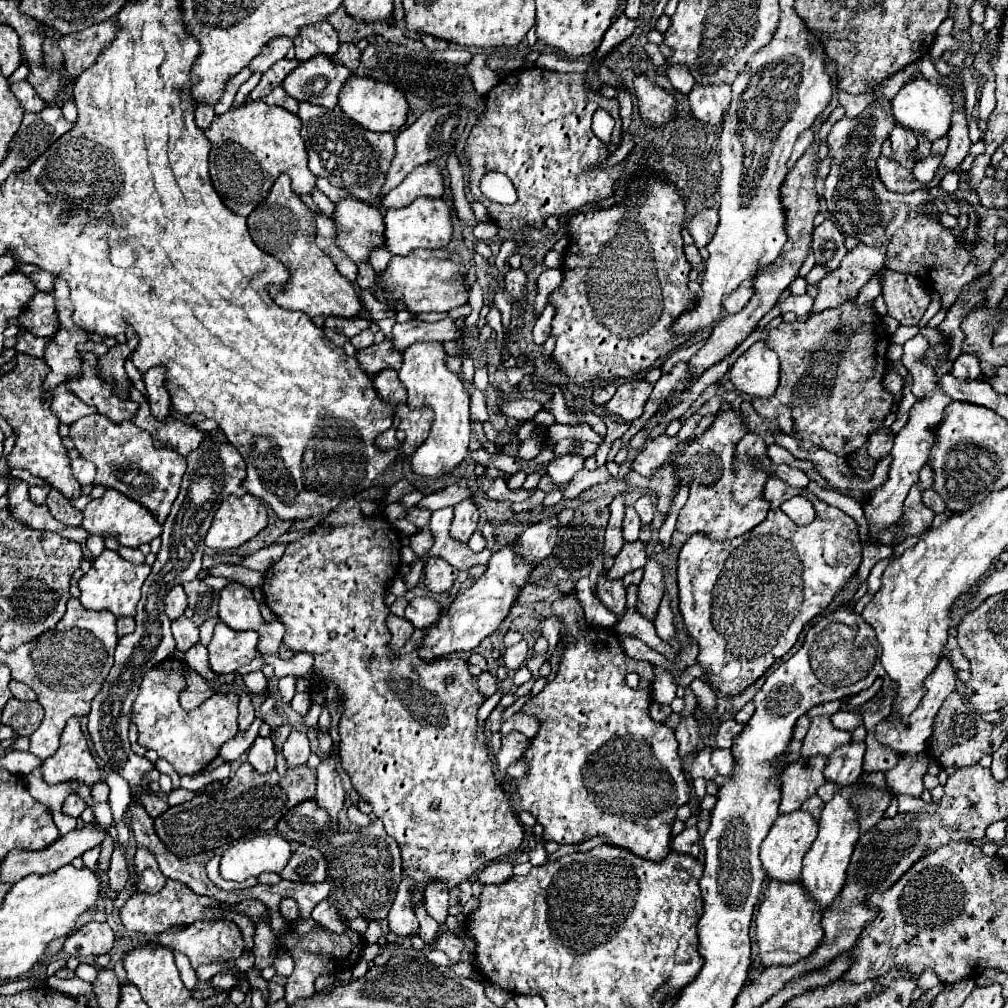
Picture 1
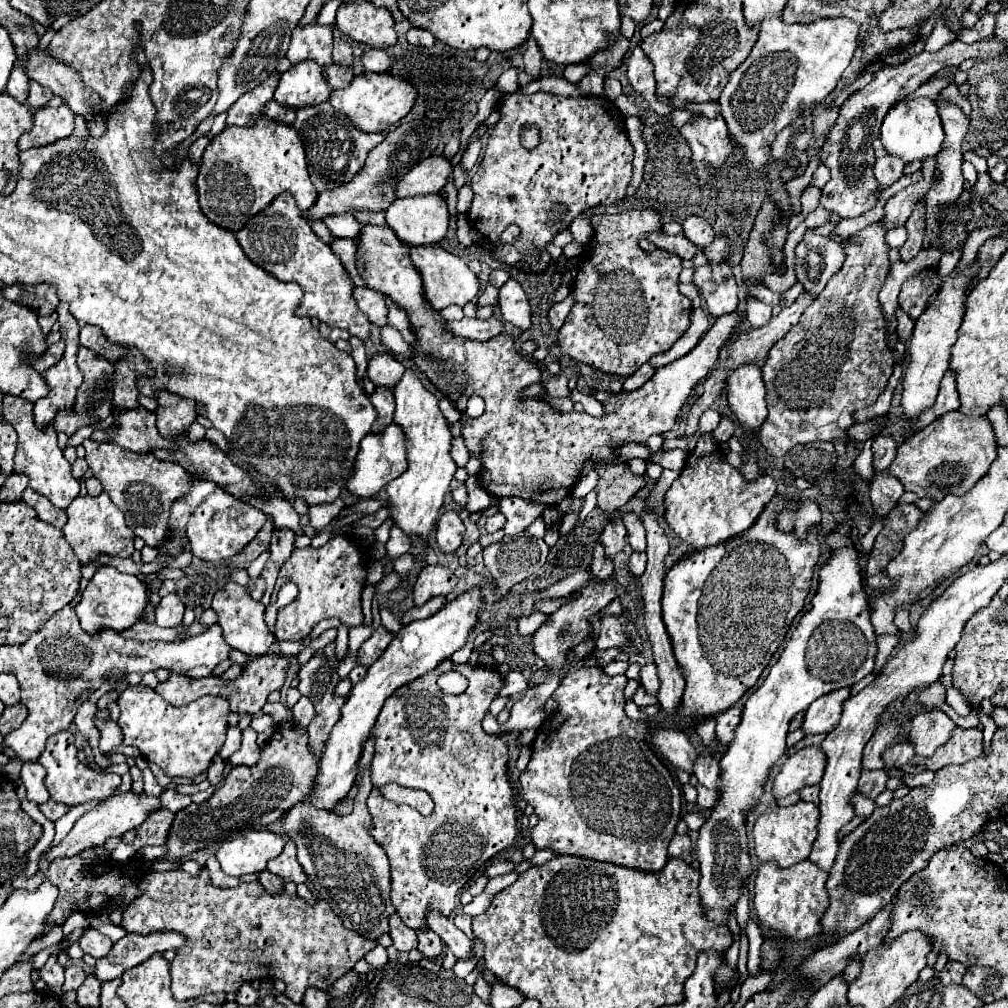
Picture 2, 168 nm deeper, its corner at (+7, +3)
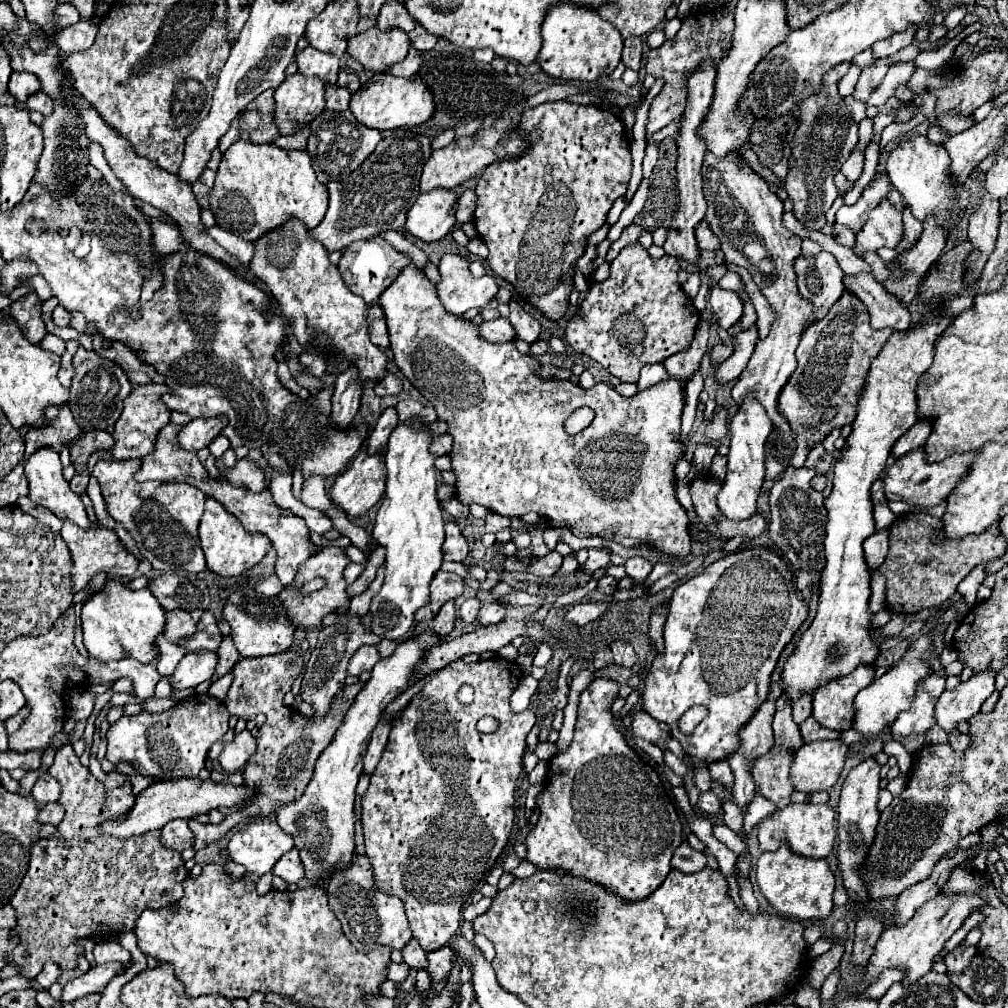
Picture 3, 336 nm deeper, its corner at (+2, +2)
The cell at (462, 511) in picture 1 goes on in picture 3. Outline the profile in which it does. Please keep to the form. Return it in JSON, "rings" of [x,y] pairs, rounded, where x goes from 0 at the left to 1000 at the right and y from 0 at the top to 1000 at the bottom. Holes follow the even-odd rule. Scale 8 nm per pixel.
{"rings":[[[442,518],[440,526],[442,526],[442,536],[438,540],[440,556],[460,558],[460,554],[464,552],[464,538],[460,536],[454,520],[452,518]]]}

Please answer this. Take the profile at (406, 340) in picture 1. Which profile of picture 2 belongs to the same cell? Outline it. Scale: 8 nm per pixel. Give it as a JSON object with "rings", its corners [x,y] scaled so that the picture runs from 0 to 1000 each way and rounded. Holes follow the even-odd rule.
{"rings":[[[459,314],[457,318],[441,318],[441,320],[449,332],[459,334],[459,336],[469,336],[469,338],[483,338],[499,328],[497,320],[491,314],[487,314],[483,318],[477,318],[473,314],[471,316]]]}

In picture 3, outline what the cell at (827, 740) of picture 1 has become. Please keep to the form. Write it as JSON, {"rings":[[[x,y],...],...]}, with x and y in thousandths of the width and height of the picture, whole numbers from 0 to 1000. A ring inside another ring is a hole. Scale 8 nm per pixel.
{"rings":[[[853,659],[847,667],[843,667],[843,671],[833,671],[831,675],[823,675],[823,679],[812,683],[812,687],[808,687],[808,714],[817,722],[843,724],[843,714],[847,714],[847,690],[867,677],[867,667],[869,659]]]}

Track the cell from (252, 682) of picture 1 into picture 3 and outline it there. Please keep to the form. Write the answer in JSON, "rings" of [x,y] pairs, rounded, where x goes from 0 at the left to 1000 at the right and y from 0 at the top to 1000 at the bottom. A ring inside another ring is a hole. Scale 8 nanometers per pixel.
{"rings":[[[227,667],[226,669],[211,677],[209,682],[207,683],[206,688],[217,694],[221,694],[224,691],[230,675],[231,669]]]}

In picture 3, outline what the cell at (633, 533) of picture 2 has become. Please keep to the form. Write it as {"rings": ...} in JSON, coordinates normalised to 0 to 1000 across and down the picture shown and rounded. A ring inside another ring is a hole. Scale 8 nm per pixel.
{"rings":[[[625,554],[625,556],[621,556],[619,565],[621,565],[623,573],[627,573],[629,577],[639,577],[643,573],[643,569],[647,567],[647,560],[639,554]]]}

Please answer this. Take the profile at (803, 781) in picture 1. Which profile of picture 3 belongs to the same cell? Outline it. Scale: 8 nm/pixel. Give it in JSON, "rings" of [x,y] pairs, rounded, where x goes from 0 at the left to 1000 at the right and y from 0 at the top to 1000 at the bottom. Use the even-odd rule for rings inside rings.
{"rings":[[[810,734],[798,738],[790,744],[784,764],[788,782],[794,786],[823,784],[837,762],[839,746],[841,740],[835,734]]]}

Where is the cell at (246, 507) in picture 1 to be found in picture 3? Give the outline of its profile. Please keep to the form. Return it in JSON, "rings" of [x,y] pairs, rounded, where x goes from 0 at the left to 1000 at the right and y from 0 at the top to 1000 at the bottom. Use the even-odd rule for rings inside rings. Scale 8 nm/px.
{"rings":[[[204,494],[204,506],[196,528],[198,528],[198,542],[202,546],[204,560],[216,571],[238,571],[246,567],[248,563],[260,558],[266,544],[270,542],[268,536],[264,536],[264,532],[246,530],[236,518],[236,514],[228,512],[228,508],[224,508],[220,500],[216,500],[212,494]]]}

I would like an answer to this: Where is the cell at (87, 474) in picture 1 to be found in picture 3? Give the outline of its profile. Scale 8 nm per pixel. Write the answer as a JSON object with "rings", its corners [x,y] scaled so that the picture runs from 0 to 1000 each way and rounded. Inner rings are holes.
{"rings":[[[83,468],[83,470],[75,470],[71,476],[69,476],[69,484],[75,488],[75,490],[83,490],[85,488],[85,482],[87,482],[87,470]]]}

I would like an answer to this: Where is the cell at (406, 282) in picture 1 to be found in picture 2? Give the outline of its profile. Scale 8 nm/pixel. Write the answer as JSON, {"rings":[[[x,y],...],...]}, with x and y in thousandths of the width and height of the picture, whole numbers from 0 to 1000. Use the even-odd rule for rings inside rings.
{"rings":[[[432,243],[432,245],[408,245],[406,253],[408,253],[408,259],[414,265],[418,277],[420,277],[420,293],[432,309],[438,309],[443,303],[457,303],[459,305],[475,291],[473,273],[463,265],[463,261],[457,255],[441,249],[439,245],[436,245],[436,243]]]}

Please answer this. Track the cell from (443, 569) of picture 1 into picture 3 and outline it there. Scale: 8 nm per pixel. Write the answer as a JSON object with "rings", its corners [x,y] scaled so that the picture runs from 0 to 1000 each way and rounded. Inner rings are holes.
{"rings":[[[435,567],[427,579],[427,599],[413,607],[413,617],[429,615],[440,597],[454,593],[460,587],[460,575],[450,567]]]}

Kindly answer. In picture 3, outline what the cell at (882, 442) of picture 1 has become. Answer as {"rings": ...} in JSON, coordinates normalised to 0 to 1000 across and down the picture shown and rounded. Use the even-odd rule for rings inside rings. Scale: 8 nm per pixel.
{"rings":[[[881,526],[867,528],[863,534],[859,534],[859,538],[857,538],[857,554],[859,554],[859,560],[861,560],[863,567],[873,563],[873,560],[879,554],[879,548],[881,548]]]}

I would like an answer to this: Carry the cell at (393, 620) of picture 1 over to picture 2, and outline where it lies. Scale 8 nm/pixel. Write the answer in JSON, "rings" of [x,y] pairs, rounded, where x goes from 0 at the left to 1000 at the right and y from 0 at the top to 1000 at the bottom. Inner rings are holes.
{"rings":[[[380,620],[374,622],[372,628],[358,640],[358,644],[356,644],[356,658],[366,662],[374,652],[380,650],[380,646],[388,638],[388,634],[390,634],[388,626],[384,626]]]}

